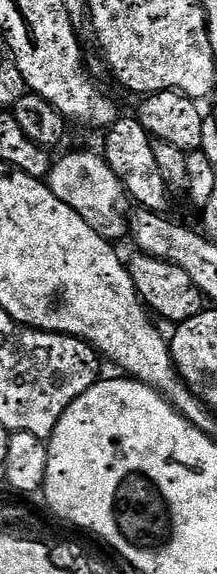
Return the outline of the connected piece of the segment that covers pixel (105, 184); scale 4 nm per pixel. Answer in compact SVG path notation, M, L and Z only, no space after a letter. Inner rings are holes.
M71 151L54 160L51 171L45 180L47 188L73 213L80 215L85 222L94 229L101 238L108 241L116 241L122 235L126 236L129 231L129 196L123 189L123 183L113 173L111 166L107 164L102 154L94 155L91 151Z

